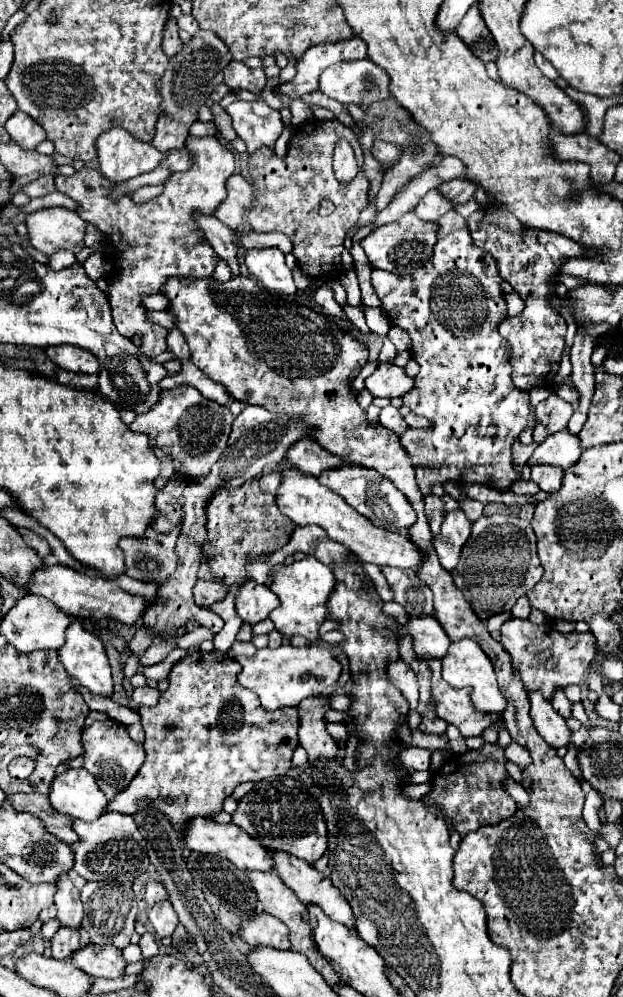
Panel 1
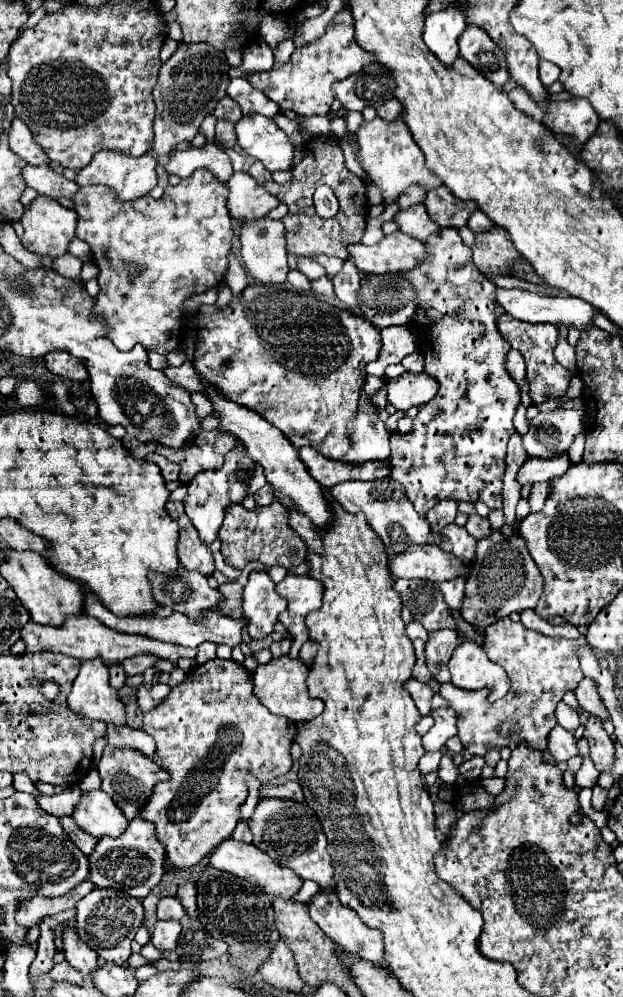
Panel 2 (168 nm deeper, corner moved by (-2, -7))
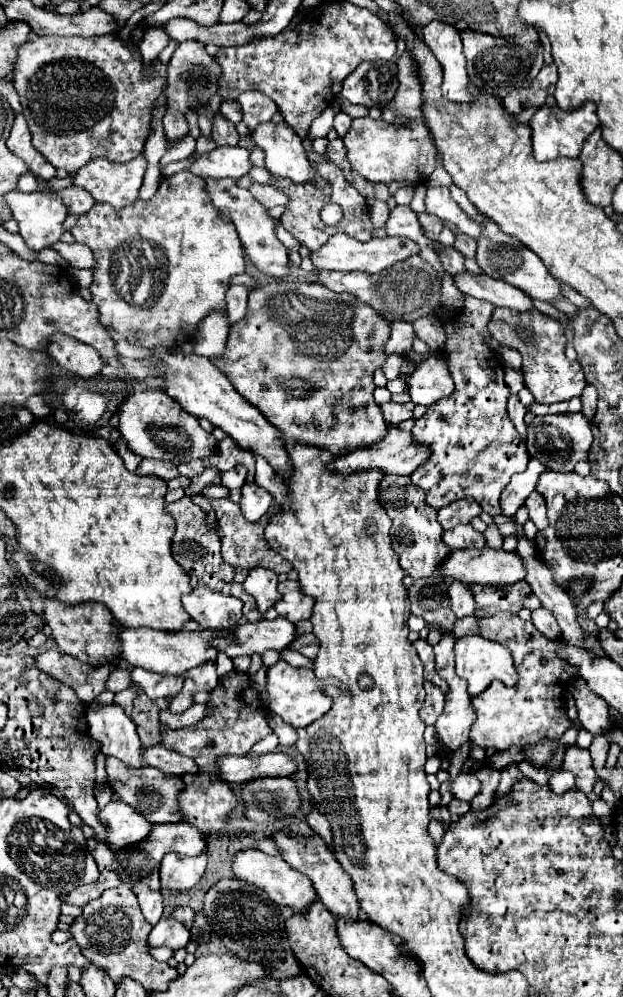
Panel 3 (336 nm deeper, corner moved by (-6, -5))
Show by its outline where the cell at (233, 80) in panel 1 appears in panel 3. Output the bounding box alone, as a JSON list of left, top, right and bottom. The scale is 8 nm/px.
[237,91,277,133]

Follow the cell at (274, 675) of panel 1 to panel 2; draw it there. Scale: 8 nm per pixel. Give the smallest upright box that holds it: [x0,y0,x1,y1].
[253,655,323,723]

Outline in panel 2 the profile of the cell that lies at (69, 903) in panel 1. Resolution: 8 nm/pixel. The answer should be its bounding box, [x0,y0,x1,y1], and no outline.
[63,921,99,979]

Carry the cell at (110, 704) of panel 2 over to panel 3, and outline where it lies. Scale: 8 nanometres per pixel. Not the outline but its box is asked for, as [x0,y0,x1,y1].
[87,705,145,767]

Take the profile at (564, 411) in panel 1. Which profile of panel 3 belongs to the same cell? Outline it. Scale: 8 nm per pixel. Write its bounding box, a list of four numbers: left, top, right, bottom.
[527,413,593,473]

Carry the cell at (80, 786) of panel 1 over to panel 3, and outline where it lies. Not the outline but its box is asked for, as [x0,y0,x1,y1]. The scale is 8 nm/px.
[99,801,151,849]

